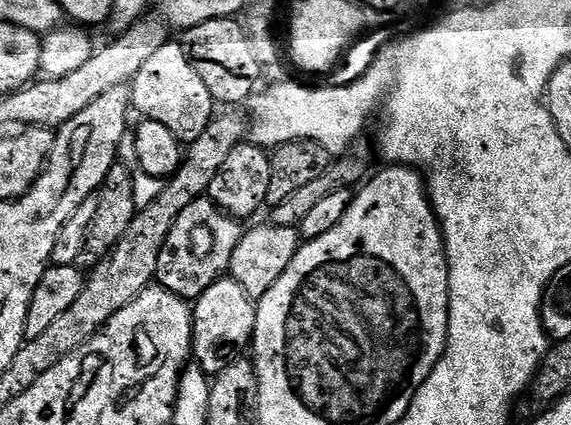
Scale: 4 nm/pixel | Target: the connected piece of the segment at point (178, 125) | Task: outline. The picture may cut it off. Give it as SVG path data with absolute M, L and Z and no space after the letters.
M169 40L165 46L158 48L130 83L132 105L141 119L163 124L170 128L181 143L191 144L206 132L214 117L214 103L206 84L198 77L198 72L190 64L183 45L179 41Z

